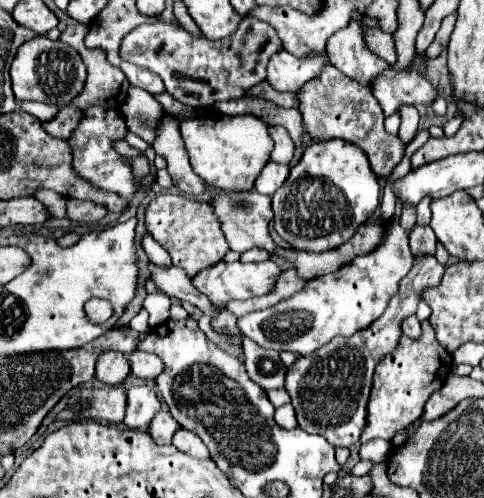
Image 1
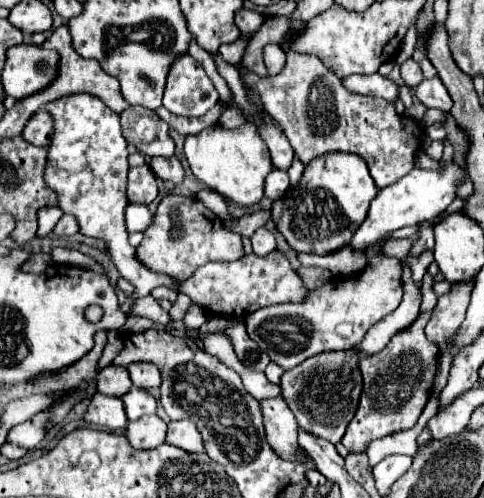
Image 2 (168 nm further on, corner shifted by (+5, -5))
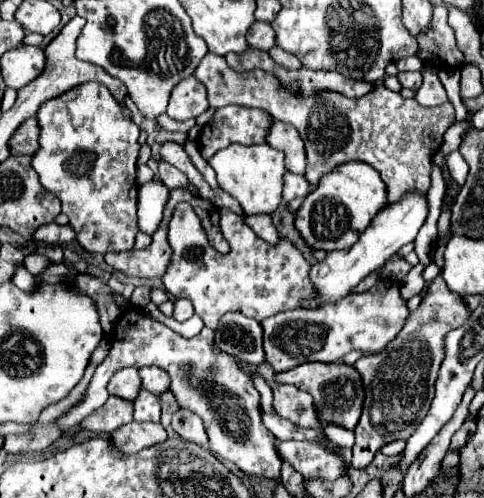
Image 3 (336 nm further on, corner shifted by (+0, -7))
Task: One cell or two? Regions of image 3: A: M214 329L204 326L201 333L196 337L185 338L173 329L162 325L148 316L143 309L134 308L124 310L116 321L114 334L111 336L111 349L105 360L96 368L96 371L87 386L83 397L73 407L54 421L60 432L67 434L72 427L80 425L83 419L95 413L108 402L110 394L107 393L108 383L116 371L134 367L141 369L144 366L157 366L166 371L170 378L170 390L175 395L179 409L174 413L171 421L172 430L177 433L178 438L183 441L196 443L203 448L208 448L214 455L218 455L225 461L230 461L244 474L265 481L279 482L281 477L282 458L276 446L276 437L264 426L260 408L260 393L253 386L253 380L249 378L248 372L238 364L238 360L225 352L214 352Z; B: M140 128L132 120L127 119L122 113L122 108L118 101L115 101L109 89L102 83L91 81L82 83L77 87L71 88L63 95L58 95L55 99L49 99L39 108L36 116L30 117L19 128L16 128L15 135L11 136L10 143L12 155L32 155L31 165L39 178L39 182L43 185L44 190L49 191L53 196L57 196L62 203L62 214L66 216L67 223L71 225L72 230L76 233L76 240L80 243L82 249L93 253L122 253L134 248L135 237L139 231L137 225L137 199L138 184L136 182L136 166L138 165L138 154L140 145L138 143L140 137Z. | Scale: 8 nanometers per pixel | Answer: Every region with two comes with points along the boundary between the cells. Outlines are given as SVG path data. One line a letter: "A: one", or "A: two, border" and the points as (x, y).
A: two, border (179, 408), (185, 407), (191, 410), (202, 420), (204, 431), (207, 435), (208, 447)
B: two, border (36, 116), (35, 118), (39, 126), (39, 147), (31, 154)

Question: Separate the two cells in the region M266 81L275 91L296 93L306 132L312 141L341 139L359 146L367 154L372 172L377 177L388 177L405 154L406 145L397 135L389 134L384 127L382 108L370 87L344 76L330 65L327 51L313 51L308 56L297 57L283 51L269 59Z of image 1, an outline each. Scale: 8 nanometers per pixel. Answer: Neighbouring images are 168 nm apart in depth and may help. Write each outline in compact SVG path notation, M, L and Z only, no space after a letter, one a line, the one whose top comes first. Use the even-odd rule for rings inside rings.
M283 49L269 59L266 81L275 91L296 93L303 84L318 78L327 65L330 65L327 51L297 57Z
M327 65L318 78L303 84L303 87L296 91L296 95L299 99L298 108L301 109L305 130L312 136L312 141L341 139L359 146L367 154L372 172L377 177L383 176L386 178L390 176L393 168L401 162L406 145L399 139L399 136L391 135L385 130L382 108L379 106L370 87L364 87L363 84L359 84L356 80L347 78L335 66Z

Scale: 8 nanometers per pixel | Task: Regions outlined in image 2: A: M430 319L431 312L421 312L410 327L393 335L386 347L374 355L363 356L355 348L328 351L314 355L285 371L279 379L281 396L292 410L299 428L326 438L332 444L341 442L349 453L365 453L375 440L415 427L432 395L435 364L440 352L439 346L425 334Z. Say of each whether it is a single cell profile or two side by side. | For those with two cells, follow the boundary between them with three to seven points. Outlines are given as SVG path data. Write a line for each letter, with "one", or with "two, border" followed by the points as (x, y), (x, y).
A: two, border (363, 356), (358, 362), (362, 378), (361, 393), (355, 412), (345, 428), (341, 441)

